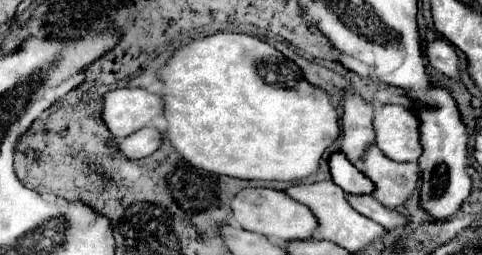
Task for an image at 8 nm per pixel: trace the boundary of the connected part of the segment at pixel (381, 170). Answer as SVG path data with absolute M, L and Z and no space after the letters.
M375 143L361 157L361 171L373 181L373 197L385 207L395 209L413 193L419 179L417 163L391 161Z

